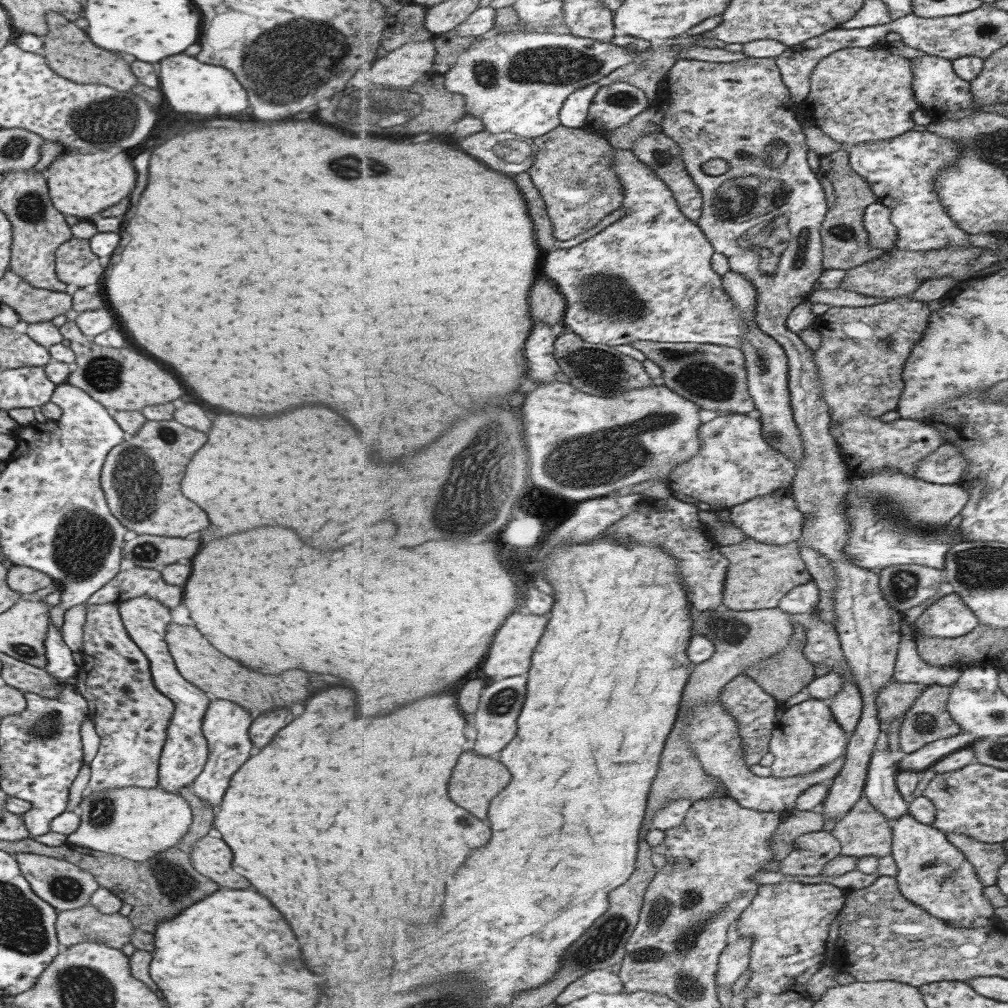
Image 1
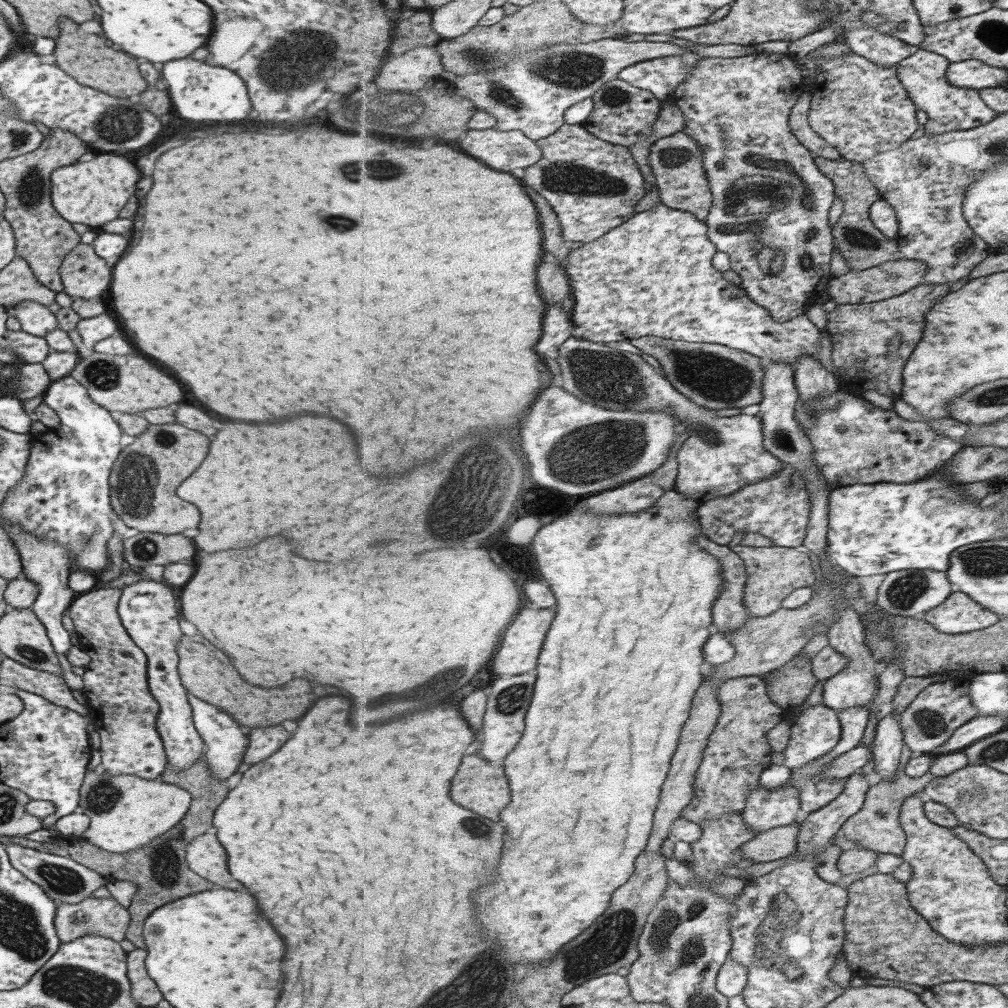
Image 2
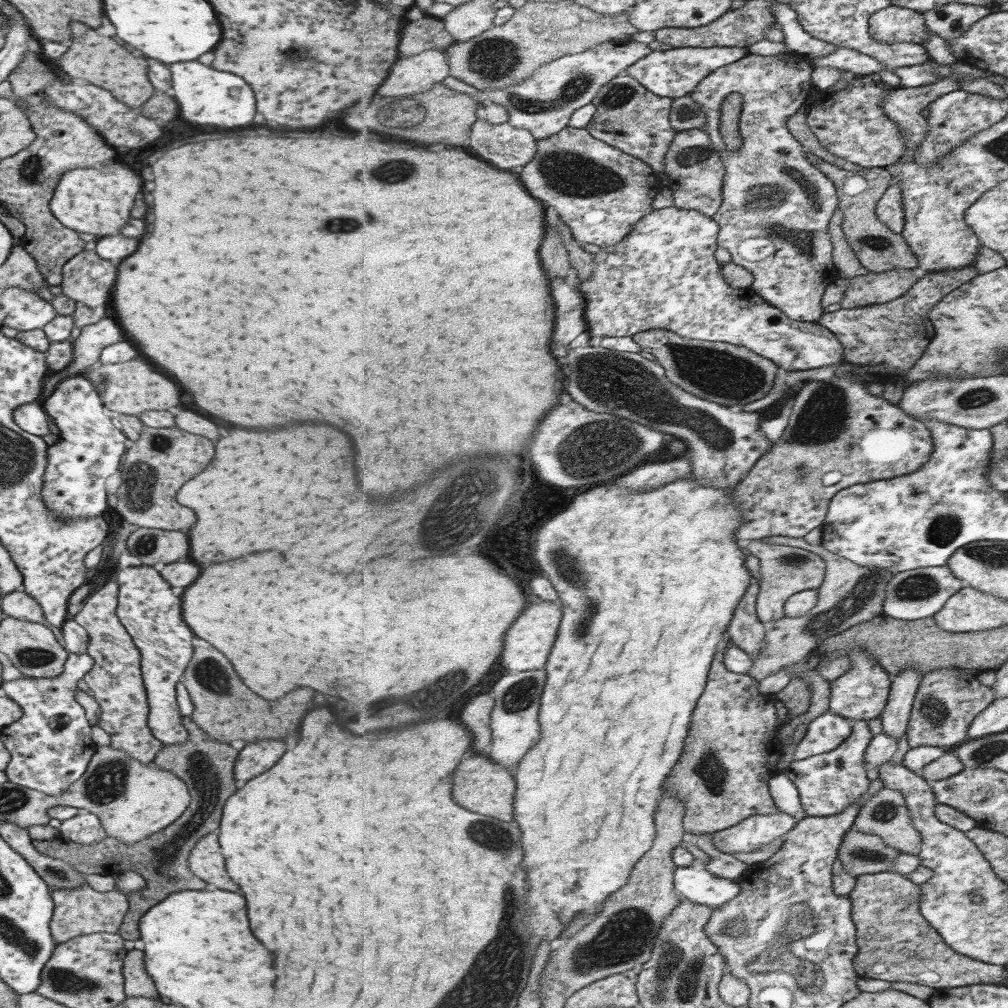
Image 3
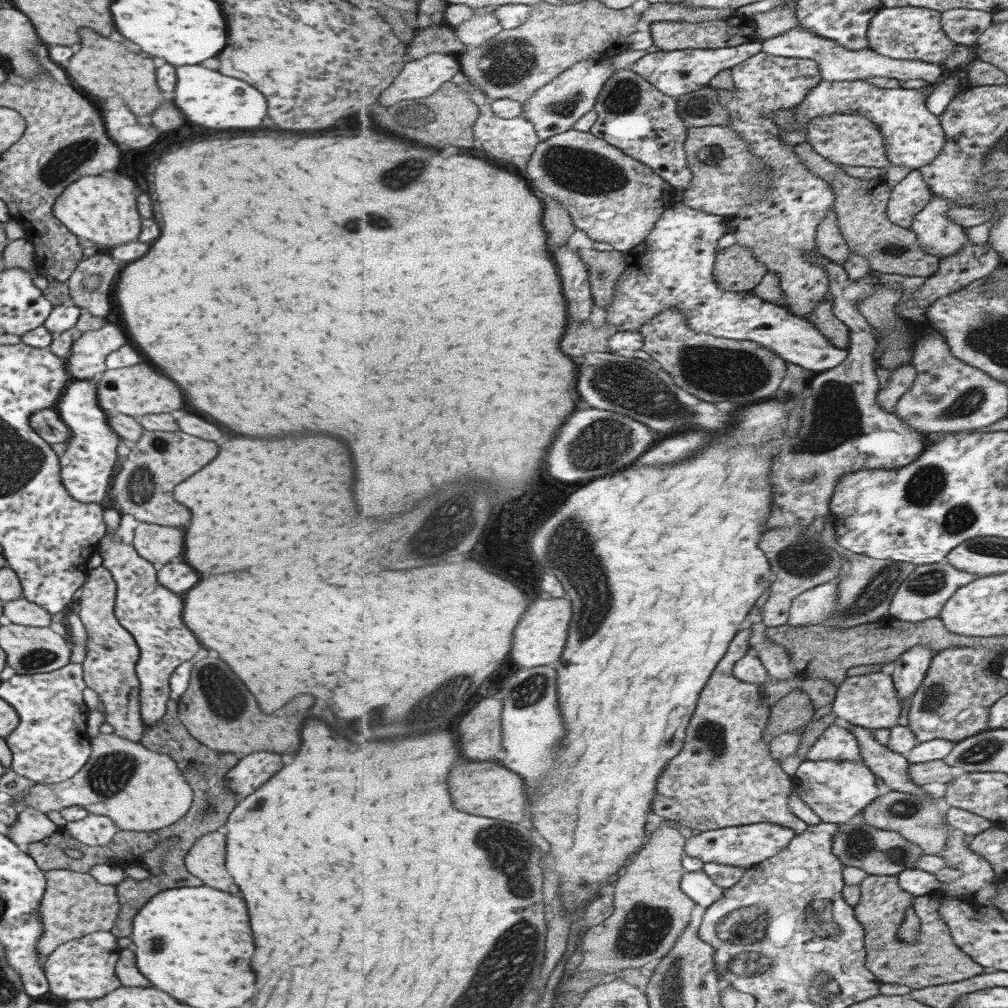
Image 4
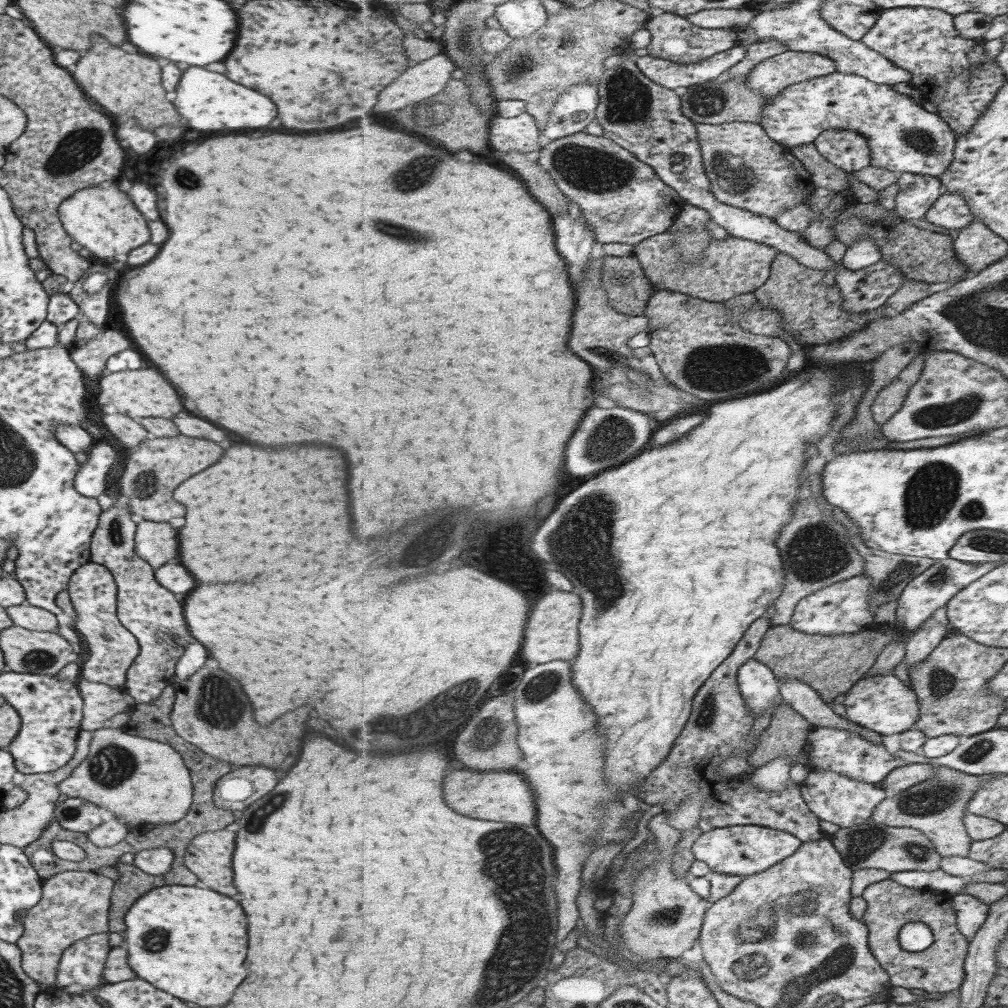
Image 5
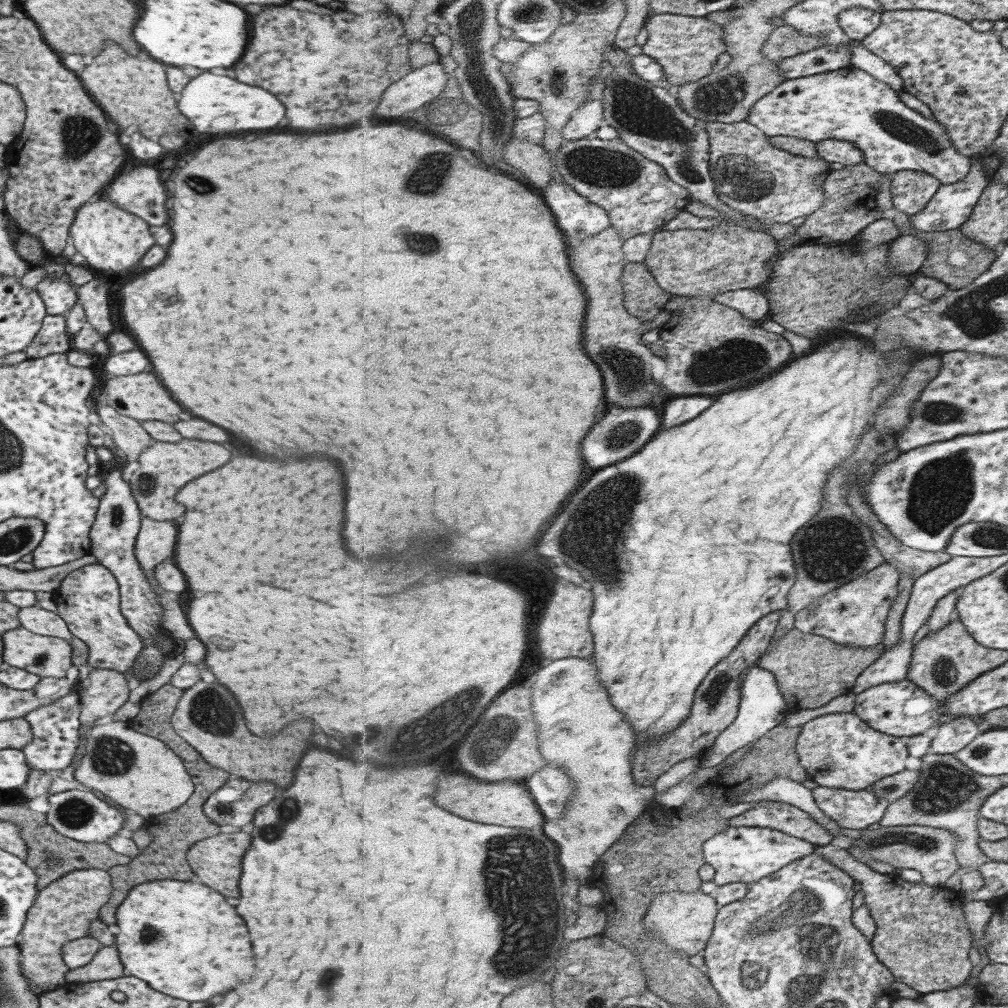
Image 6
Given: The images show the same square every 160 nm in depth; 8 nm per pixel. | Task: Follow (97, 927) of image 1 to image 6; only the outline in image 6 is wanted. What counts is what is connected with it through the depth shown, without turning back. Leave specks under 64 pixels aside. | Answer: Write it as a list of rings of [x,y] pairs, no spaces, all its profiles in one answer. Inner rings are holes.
[[[92,866],[65,873],[38,890],[26,912],[16,944],[20,950],[19,963],[23,978],[48,990],[64,984],[64,974],[69,968],[62,961],[63,943],[86,936],[89,923],[98,918],[98,910],[109,900],[110,894],[109,873]]]

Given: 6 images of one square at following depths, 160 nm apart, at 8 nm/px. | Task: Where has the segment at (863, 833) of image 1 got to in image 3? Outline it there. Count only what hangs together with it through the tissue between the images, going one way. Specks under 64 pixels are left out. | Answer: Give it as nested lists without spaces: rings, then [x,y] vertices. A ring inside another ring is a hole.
[[[882,787],[859,809],[853,828],[867,834],[876,834],[885,839],[889,846],[899,849],[900,853],[919,855],[924,846],[920,830],[914,825],[912,812],[907,806],[903,793]]]

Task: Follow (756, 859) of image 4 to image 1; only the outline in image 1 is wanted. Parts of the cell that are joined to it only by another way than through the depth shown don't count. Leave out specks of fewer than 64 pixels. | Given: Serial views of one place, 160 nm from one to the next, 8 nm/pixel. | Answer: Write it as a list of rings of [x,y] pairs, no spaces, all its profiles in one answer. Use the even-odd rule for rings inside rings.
[[[721,699],[718,702],[702,702],[696,704],[690,710],[691,721],[687,723],[685,734],[687,742],[695,750],[695,754],[702,760],[706,773],[713,779],[719,778],[727,789],[727,796],[732,797],[739,805],[760,810],[761,812],[792,812],[797,808],[798,799],[811,789],[811,787],[831,783],[847,763],[845,754],[838,761],[831,762],[829,766],[813,773],[802,774],[794,777],[782,778],[778,781],[775,778],[757,776],[745,762],[745,749],[743,739],[739,737],[739,723],[735,717],[722,705]]]

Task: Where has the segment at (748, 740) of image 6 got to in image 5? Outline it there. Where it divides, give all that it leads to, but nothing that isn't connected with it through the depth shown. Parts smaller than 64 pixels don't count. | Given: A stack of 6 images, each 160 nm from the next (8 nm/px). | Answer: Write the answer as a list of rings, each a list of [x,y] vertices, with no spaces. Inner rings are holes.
[[[755,657],[739,669],[738,681],[743,698],[746,699],[746,707],[756,720],[766,712],[775,712],[781,702],[785,703],[781,682],[774,670]]]

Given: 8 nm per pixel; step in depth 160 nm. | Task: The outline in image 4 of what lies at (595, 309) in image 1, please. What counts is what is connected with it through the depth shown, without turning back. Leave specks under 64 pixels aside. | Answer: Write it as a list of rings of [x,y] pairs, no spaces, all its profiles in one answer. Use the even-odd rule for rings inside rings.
[[[678,202],[675,206],[672,206],[663,213],[663,216],[659,219],[658,225],[655,227],[654,232],[650,234],[645,242],[641,243],[639,247],[635,247],[633,251],[626,252],[630,258],[627,271],[623,273],[622,278],[618,282],[618,288],[616,288],[616,296],[613,296],[613,303],[607,307],[607,324],[611,323],[620,328],[620,331],[635,330],[641,328],[645,322],[655,318],[659,313],[662,313],[665,309],[673,307],[674,309],[684,310],[684,313],[688,316],[688,323],[692,329],[699,331],[700,333],[711,333],[718,337],[732,338],[738,341],[753,341],[774,350],[781,358],[784,358],[788,364],[796,364],[806,368],[807,370],[815,371],[816,374],[824,373],[825,371],[835,369],[848,356],[848,350],[835,347],[834,343],[831,343],[822,331],[818,330],[818,327],[813,322],[807,321],[805,318],[795,316],[790,313],[788,307],[781,307],[771,302],[762,300],[759,295],[756,295],[753,291],[744,292],[731,292],[730,290],[723,290],[718,285],[717,279],[714,277],[714,270],[716,264],[716,258],[719,250],[719,240],[723,238],[725,233],[729,232],[729,222],[723,215],[716,215],[707,213],[702,210],[697,210],[692,206],[686,205],[684,202]]]

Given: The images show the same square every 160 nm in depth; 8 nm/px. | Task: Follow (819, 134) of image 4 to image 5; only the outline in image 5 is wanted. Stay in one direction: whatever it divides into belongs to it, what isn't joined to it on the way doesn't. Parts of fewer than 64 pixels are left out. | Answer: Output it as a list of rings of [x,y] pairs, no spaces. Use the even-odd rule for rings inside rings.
[[[832,128],[819,136],[814,144],[828,161],[848,173],[871,165],[872,150],[869,141],[858,132],[846,128]]]

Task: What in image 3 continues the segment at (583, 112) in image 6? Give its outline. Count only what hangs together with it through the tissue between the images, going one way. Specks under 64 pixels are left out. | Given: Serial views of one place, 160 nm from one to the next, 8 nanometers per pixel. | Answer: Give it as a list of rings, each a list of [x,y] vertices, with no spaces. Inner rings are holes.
[[[632,40],[626,44],[603,43],[585,52],[567,55],[539,68],[519,86],[479,90],[473,96],[477,102],[485,105],[499,103],[510,110],[509,122],[516,127],[530,130],[541,141],[553,137],[570,126],[574,112],[594,102],[608,82],[614,80],[638,60],[652,53],[647,44]]]

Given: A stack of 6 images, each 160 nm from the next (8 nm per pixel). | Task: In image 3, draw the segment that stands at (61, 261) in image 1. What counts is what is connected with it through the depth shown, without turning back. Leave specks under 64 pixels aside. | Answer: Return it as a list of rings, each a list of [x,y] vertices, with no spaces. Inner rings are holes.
[[[81,251],[61,268],[61,292],[77,305],[102,306],[115,280],[115,266],[91,251]]]

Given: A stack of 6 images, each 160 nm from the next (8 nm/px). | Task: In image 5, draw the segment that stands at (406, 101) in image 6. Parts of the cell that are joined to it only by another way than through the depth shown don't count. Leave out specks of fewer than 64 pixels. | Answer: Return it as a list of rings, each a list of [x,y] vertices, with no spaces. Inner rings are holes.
[[[443,52],[423,62],[412,64],[397,81],[393,81],[379,98],[379,112],[403,110],[411,104],[427,103],[443,89],[453,78],[453,70],[458,66],[451,57]]]

